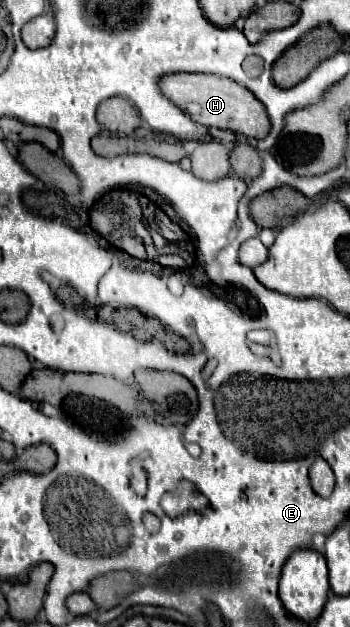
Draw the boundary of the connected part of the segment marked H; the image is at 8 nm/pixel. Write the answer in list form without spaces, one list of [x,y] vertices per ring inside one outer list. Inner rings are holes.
[[[178,72],[178,74],[162,76],[158,86],[168,100],[172,100],[182,112],[190,114],[190,118],[198,124],[228,128],[232,132],[246,134],[248,138],[264,138],[270,130],[270,120],[262,104],[254,98],[254,94],[248,88],[244,88],[242,84],[236,84],[230,78],[222,78],[214,74],[200,74],[200,72],[198,74]]]

